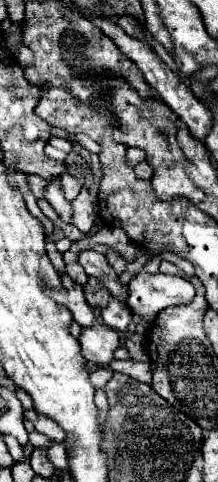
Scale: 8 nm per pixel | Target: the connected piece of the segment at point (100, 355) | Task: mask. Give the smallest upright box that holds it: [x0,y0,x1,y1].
[78,321,120,363]

